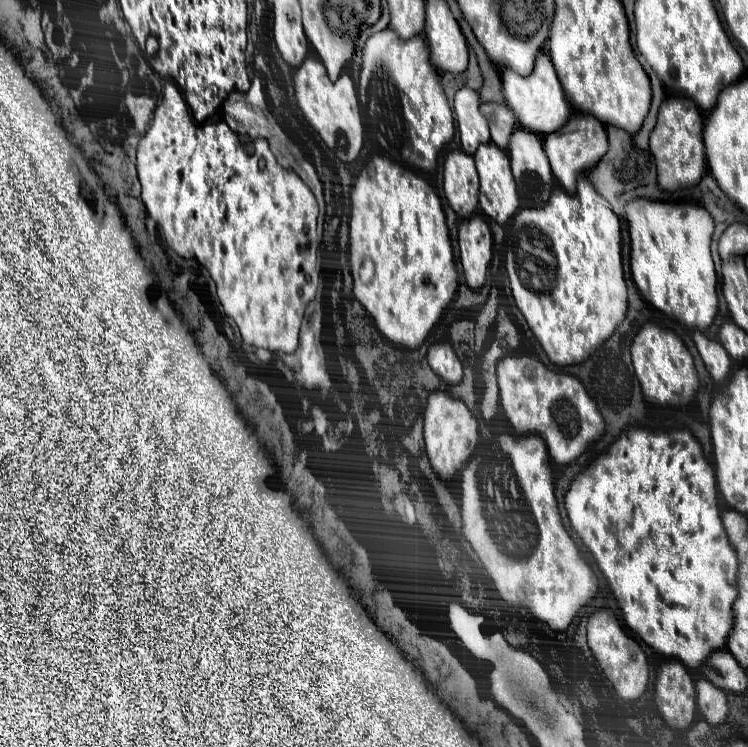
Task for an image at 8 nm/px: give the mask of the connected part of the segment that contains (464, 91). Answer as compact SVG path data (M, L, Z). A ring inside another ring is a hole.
M460 88L454 96L454 114L460 134L462 152L474 154L484 142L490 142L488 122L480 112L480 96L470 88Z

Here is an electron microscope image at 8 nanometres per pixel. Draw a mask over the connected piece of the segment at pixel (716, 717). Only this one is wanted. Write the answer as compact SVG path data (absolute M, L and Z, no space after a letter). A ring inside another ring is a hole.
M698 680L696 682L696 692L698 692L698 710L706 718L708 724L722 724L728 714L728 702L724 690L716 688L714 684L708 684L708 680Z

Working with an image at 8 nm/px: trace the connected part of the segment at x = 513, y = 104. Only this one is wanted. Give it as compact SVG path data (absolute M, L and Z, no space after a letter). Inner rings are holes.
M544 52L536 56L536 68L530 76L520 76L512 72L510 68L502 70L502 86L504 86L504 98L506 104L514 110L518 122L522 128L536 132L538 136L548 136L548 132L556 132L556 128L564 126L570 116L570 106L566 102L566 96L560 88L556 70L552 68L552 62Z

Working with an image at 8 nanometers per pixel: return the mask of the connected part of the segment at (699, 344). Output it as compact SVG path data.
M694 332L694 342L696 342L696 348L706 364L706 370L710 372L712 380L714 382L724 382L730 374L730 356L728 352L724 352L724 348L720 348L720 344L716 340L710 340L706 338L702 332Z

